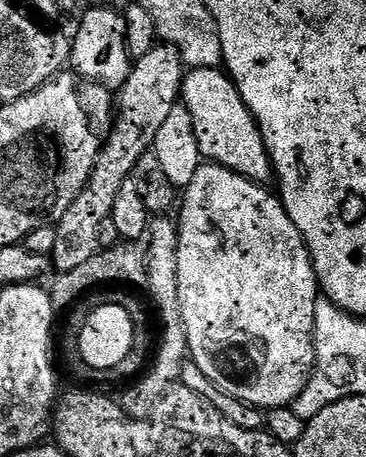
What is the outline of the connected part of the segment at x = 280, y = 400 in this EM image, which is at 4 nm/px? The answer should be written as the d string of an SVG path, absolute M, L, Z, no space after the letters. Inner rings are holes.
M204 162L201 163L198 174L194 174L194 178L190 178L190 182L182 190L182 199L178 204L178 300L182 305L182 322L186 322L190 358L198 366L198 370L202 370L202 374L206 374L206 378L210 378L210 382L218 386L218 390L261 410L292 406L306 390L312 371L315 370L314 308L318 297L316 271L304 236L298 230L298 226L290 222L290 214L286 214L279 195L275 191L267 192L268 190L265 185L255 184L226 166Z

